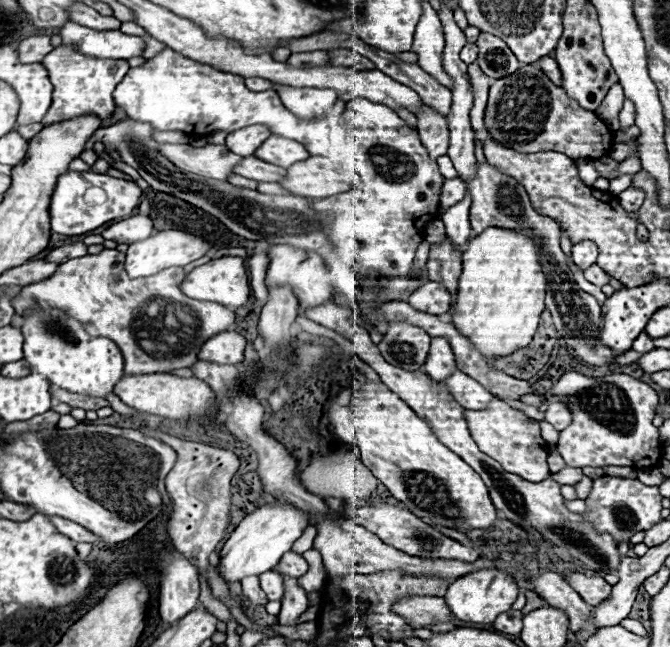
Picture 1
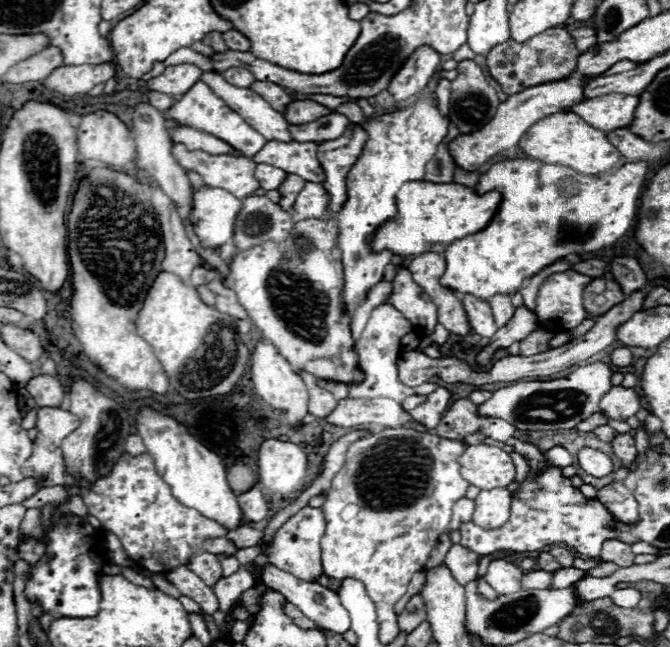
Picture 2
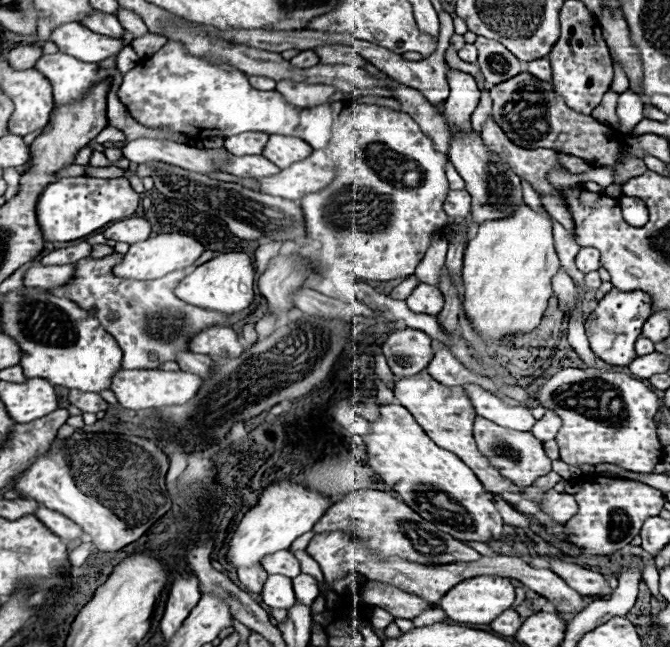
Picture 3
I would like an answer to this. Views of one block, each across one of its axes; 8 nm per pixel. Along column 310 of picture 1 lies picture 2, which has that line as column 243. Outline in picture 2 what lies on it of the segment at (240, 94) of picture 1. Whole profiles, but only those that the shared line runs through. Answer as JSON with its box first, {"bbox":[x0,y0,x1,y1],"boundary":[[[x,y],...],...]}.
{"bbox":[164,82,266,158],"boundary":[[[198,82],[194,84],[182,100],[174,102],[174,106],[164,114],[166,120],[176,120],[180,122],[182,126],[190,126],[190,128],[196,128],[196,130],[202,130],[206,134],[212,134],[220,140],[224,140],[226,144],[230,144],[234,150],[242,152],[244,156],[252,158],[252,154],[260,152],[262,146],[266,144],[264,136],[258,134],[252,126],[248,126],[244,122],[244,118],[240,114],[234,114],[234,110],[230,110],[230,106],[226,106],[218,96],[214,96],[214,92],[204,84],[204,82]]]}

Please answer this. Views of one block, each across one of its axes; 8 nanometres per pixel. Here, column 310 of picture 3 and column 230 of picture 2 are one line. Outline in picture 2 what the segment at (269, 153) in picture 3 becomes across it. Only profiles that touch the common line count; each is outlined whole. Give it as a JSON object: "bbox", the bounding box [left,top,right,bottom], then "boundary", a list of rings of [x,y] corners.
{"bbox":[172,128,240,156],"boundary":[[[172,128],[172,140],[174,142],[182,142],[188,150],[204,150],[208,154],[234,154],[240,156],[240,152],[236,152],[234,148],[230,148],[226,142],[206,134],[206,132],[198,132],[194,128]]]}

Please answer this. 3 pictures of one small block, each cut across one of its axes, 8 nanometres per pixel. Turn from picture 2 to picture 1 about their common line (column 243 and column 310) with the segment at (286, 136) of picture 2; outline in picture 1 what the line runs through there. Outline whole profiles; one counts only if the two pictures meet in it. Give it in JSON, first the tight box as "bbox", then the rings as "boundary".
{"bbox":[278,86,338,118],"boundary":[[[282,86],[278,90],[278,96],[282,104],[298,118],[322,116],[334,106],[338,98],[338,94],[328,88],[292,88],[292,86]]]}

